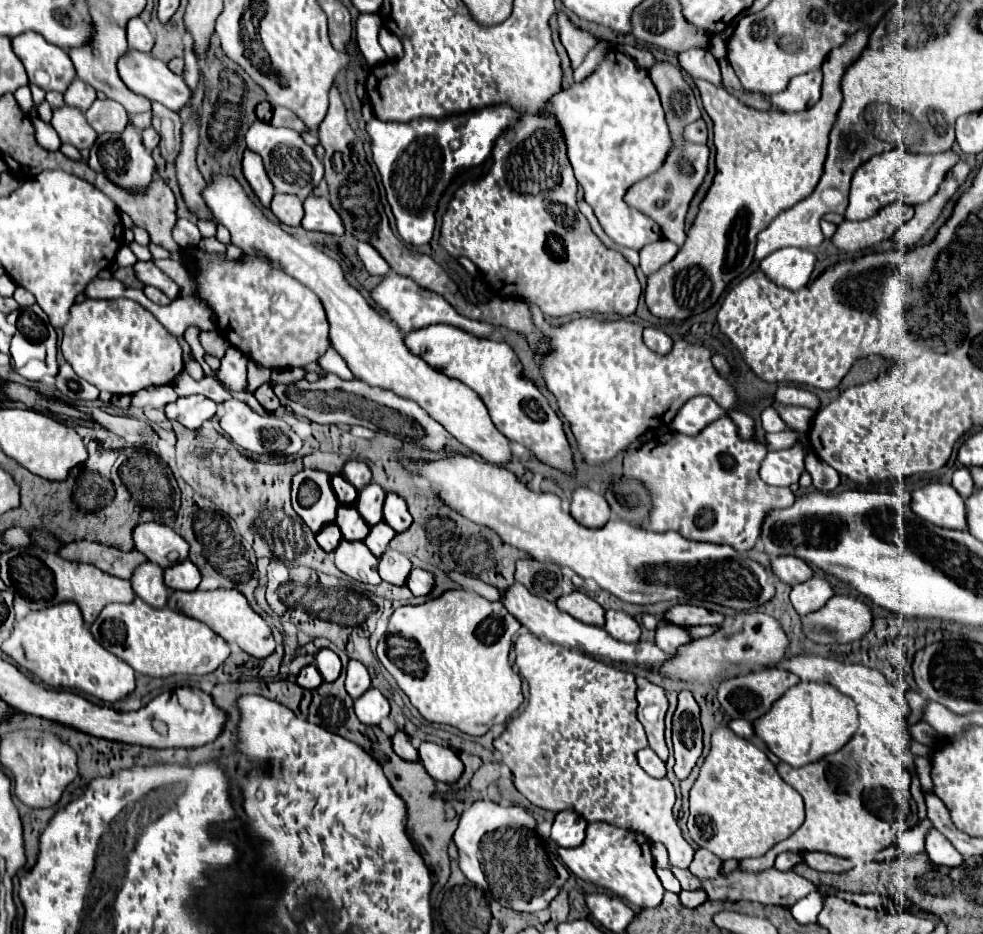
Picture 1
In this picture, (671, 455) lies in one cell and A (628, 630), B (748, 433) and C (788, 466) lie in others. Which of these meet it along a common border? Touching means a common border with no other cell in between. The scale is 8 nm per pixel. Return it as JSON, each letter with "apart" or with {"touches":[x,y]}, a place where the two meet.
{"A":"apart","B":{"touches":[737,430]},"C":{"touches":[763,480]}}

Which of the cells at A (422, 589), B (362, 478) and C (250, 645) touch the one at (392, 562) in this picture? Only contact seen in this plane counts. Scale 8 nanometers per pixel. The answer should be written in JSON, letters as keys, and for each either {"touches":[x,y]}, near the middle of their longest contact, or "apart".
{"A":{"touches":[407,576]},"B":"apart","C":"apart"}

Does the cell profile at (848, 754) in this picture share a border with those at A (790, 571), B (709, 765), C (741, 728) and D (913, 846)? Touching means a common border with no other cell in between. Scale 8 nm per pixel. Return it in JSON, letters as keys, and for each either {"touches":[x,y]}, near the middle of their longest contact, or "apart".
{"A":"apart","B":{"touches":[797,828]},"C":"apart","D":{"touches":[904,831]}}

